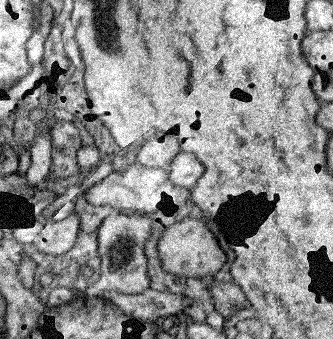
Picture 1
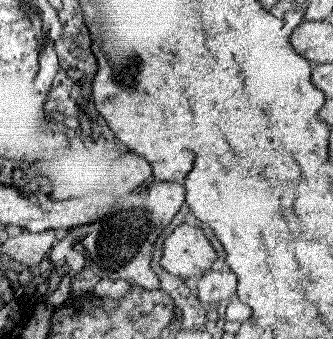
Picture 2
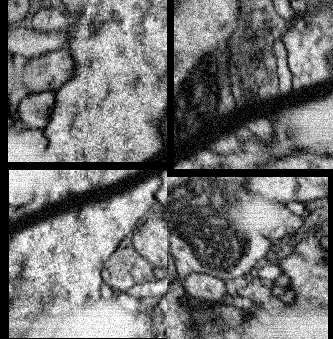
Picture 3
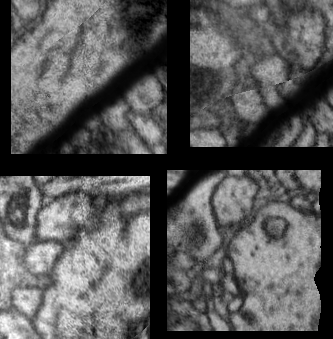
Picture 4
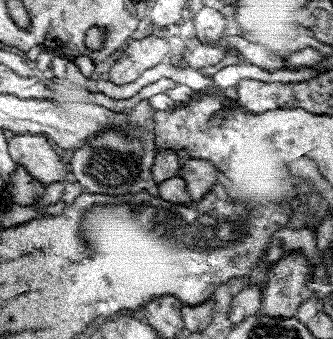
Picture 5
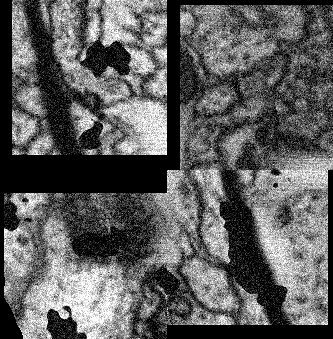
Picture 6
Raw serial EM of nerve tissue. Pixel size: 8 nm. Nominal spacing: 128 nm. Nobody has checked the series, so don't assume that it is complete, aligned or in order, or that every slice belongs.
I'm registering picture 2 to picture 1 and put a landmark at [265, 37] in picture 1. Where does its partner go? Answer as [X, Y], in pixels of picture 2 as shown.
[237, 62]

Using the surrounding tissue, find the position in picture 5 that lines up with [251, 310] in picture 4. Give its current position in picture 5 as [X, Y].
[34, 24]

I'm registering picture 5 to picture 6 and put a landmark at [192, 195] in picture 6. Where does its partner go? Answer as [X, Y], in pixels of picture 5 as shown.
[120, 167]

